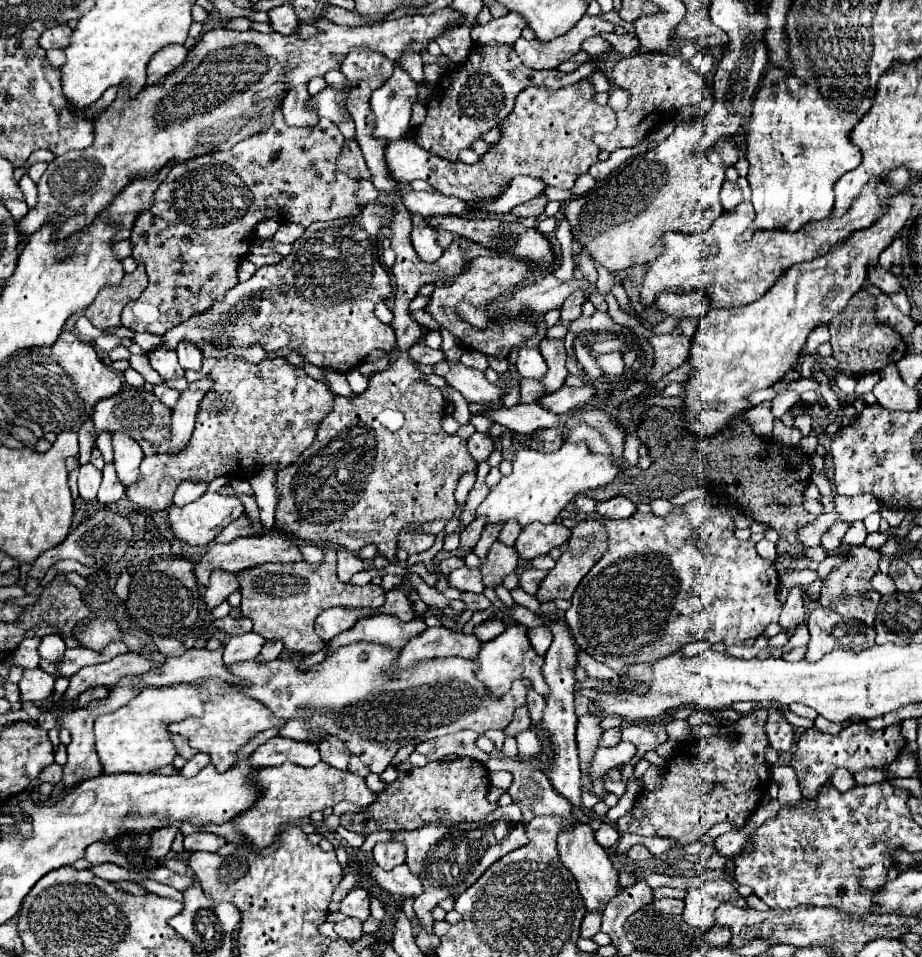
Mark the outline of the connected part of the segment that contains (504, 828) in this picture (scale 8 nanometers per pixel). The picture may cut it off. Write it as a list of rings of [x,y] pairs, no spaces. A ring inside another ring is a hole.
[[[512,802],[508,806],[498,806],[482,822],[464,822],[454,826],[444,826],[442,822],[432,822],[420,830],[412,832],[394,832],[394,842],[404,842],[406,846],[406,864],[422,880],[424,894],[414,898],[414,910],[428,934],[432,934],[434,922],[428,922],[428,914],[438,906],[446,896],[458,896],[470,888],[488,866],[506,856],[508,852],[526,846],[526,826],[522,822],[522,812]]]

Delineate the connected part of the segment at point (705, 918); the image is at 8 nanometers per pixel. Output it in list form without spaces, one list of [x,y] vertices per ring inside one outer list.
[[[706,882],[702,888],[687,889],[682,920],[686,920],[686,924],[690,924],[696,930],[702,930],[702,932],[710,930],[714,926],[714,910],[718,908],[720,902],[724,902],[724,896],[728,902],[746,906],[746,900],[740,898],[738,894],[730,894],[730,890],[726,890],[726,884],[722,890],[718,890],[718,882]]]

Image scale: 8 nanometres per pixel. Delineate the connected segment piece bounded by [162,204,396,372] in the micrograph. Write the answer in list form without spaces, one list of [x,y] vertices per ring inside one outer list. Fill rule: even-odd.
[[[370,204],[362,210],[358,218],[346,218],[346,220],[332,220],[332,222],[314,222],[306,228],[306,232],[292,244],[292,254],[282,258],[278,264],[258,268],[258,272],[248,280],[240,282],[232,290],[226,292],[226,296],[216,302],[208,312],[196,314],[188,318],[186,322],[178,324],[174,330],[168,330],[164,338],[164,348],[174,350],[178,342],[188,340],[196,346],[204,348],[204,342],[210,342],[212,346],[252,346],[260,344],[266,352],[276,352],[280,348],[292,348],[300,352],[310,364],[318,368],[330,368],[336,372],[346,372],[354,366],[358,366],[372,350],[384,350],[392,352],[396,346],[394,330],[388,324],[382,324],[374,316],[374,306],[382,300],[386,300],[392,294],[392,282],[388,272],[380,264],[378,256],[378,234],[388,224],[384,206]],[[250,300],[256,308],[254,314],[244,314],[242,322],[238,326],[222,326],[222,318],[228,320],[228,314],[232,312],[232,306],[242,304]],[[222,334],[228,334],[228,340],[218,342]]]

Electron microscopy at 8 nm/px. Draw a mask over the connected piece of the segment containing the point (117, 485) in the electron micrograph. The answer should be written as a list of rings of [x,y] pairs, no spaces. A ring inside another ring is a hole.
[[[108,462],[102,470],[102,484],[100,484],[100,490],[98,490],[98,502],[102,504],[110,504],[110,502],[118,502],[122,496],[124,496],[124,486],[122,482],[118,482],[118,476],[116,476],[116,470],[114,470],[114,464]]]

